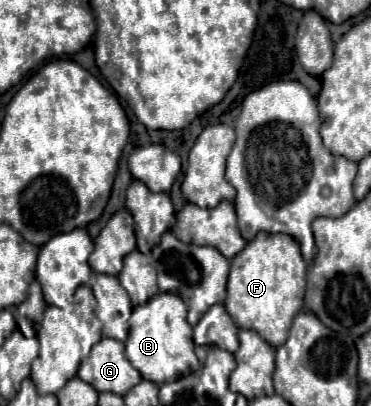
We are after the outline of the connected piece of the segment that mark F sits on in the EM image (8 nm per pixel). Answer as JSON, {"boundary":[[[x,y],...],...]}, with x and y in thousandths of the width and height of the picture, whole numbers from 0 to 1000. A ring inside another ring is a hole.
{"boundary":[[[701,571],[663,611],[620,640],[609,764],[642,808],[690,813],[728,852],[749,857],[771,842],[787,783],[819,759],[825,645],[814,640],[803,596],[776,576]]]}

